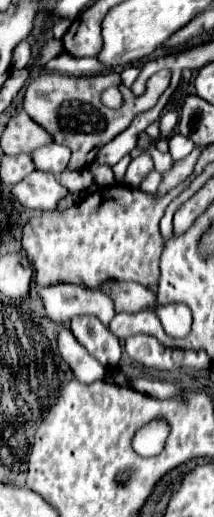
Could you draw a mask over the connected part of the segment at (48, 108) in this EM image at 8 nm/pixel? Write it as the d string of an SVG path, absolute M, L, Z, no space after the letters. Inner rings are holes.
M166 69L158 71L147 81L147 90L140 97L134 97L132 91L128 87L122 85L122 79L118 73L110 73L110 75L100 75L100 77L68 77L62 73L44 73L40 77L36 77L24 95L24 111L38 123L42 125L50 135L54 135L56 143L66 145L72 149L72 159L70 159L70 169L78 169L84 165L90 165L96 159L96 153L102 145L106 145L108 141L112 141L118 133L122 133L132 119L142 113L148 111L156 105L158 97L166 91L168 87L168 79L172 73L168 73ZM116 85L124 97L122 107L120 109L108 109L102 101L100 95L104 89Z

